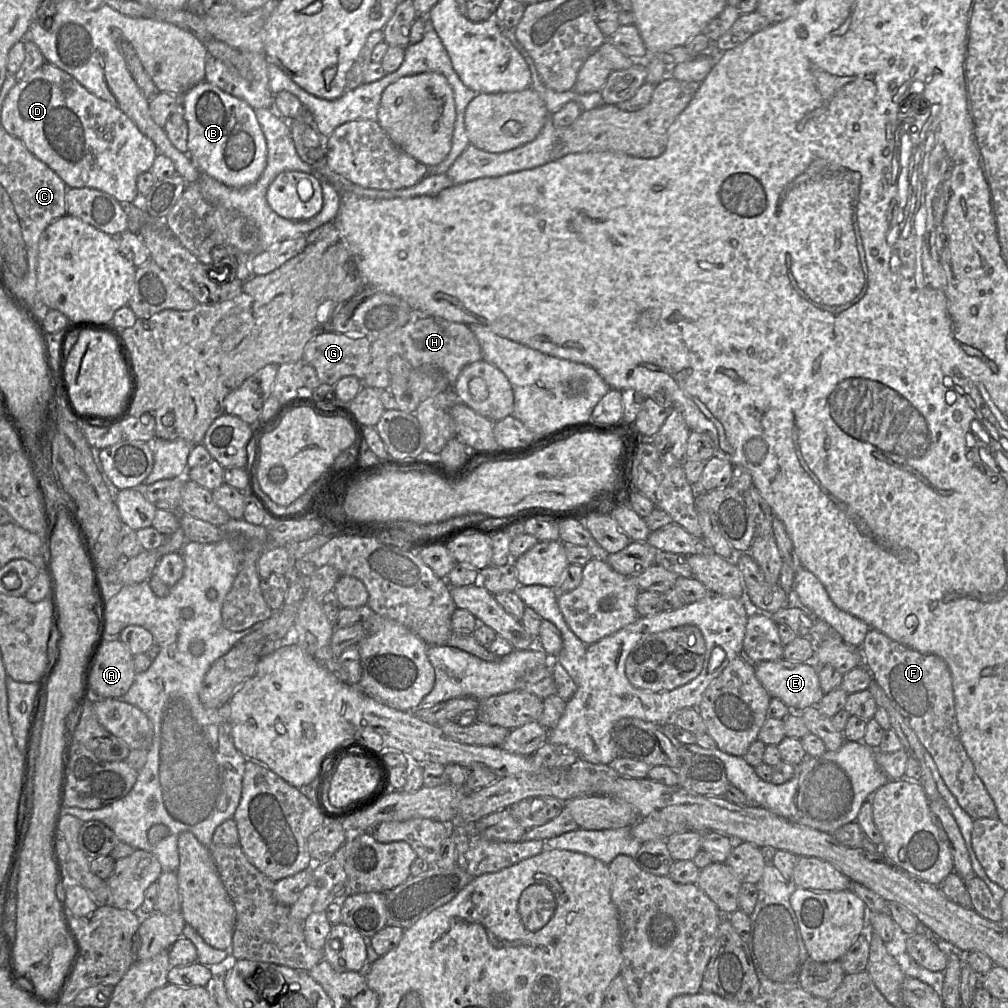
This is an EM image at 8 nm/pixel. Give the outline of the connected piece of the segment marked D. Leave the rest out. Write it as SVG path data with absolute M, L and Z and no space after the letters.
M46 62L28 78L18 81L10 90L4 100L1 114L1 124L10 135L19 139L29 152L50 167L63 180L68 188L94 188L102 192L106 192L121 204L129 204L140 201L140 195L137 190L137 178L140 174L151 170L154 159L159 153L155 144L148 137L143 135L133 121L122 111L109 102L90 93L68 73Z

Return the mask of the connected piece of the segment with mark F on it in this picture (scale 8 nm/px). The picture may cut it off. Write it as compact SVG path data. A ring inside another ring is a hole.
M874 628L867 632L860 651L862 664L932 756L942 779L961 808L974 820L997 818L994 801L960 739L952 675L947 663L935 654L909 648Z

